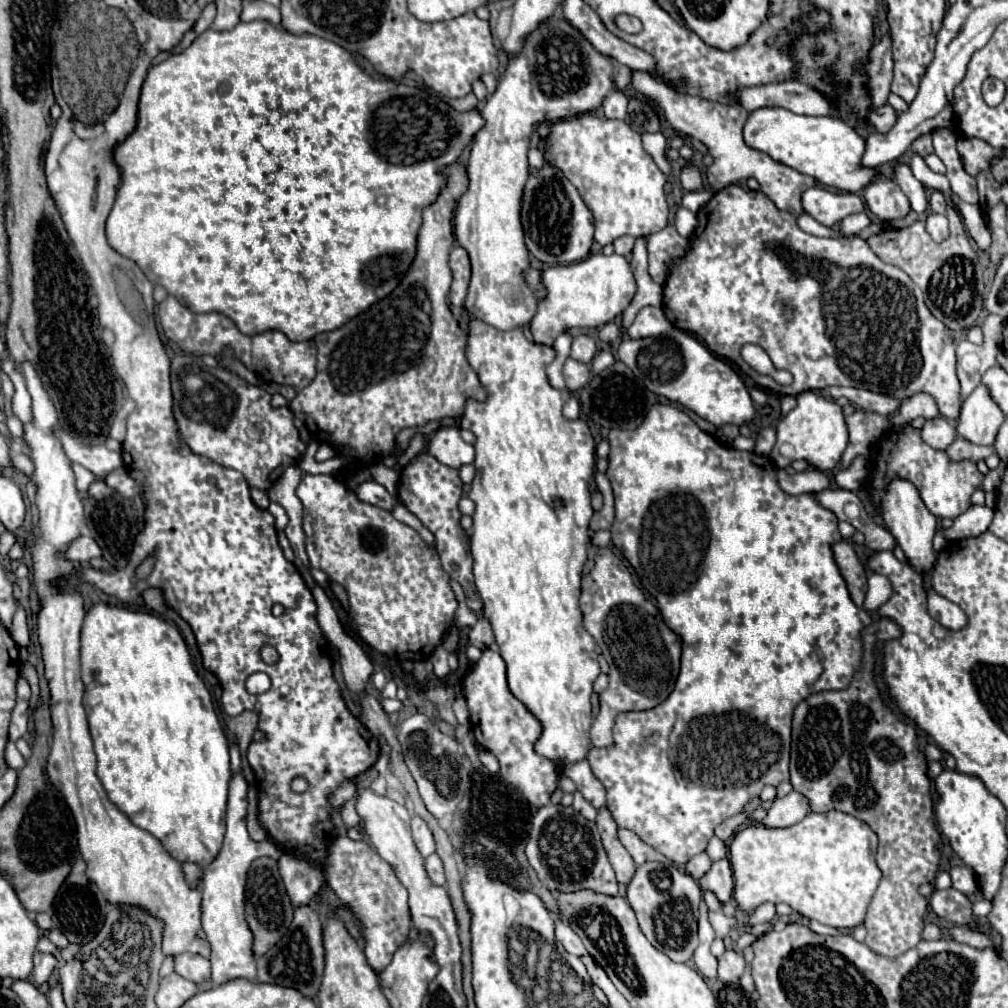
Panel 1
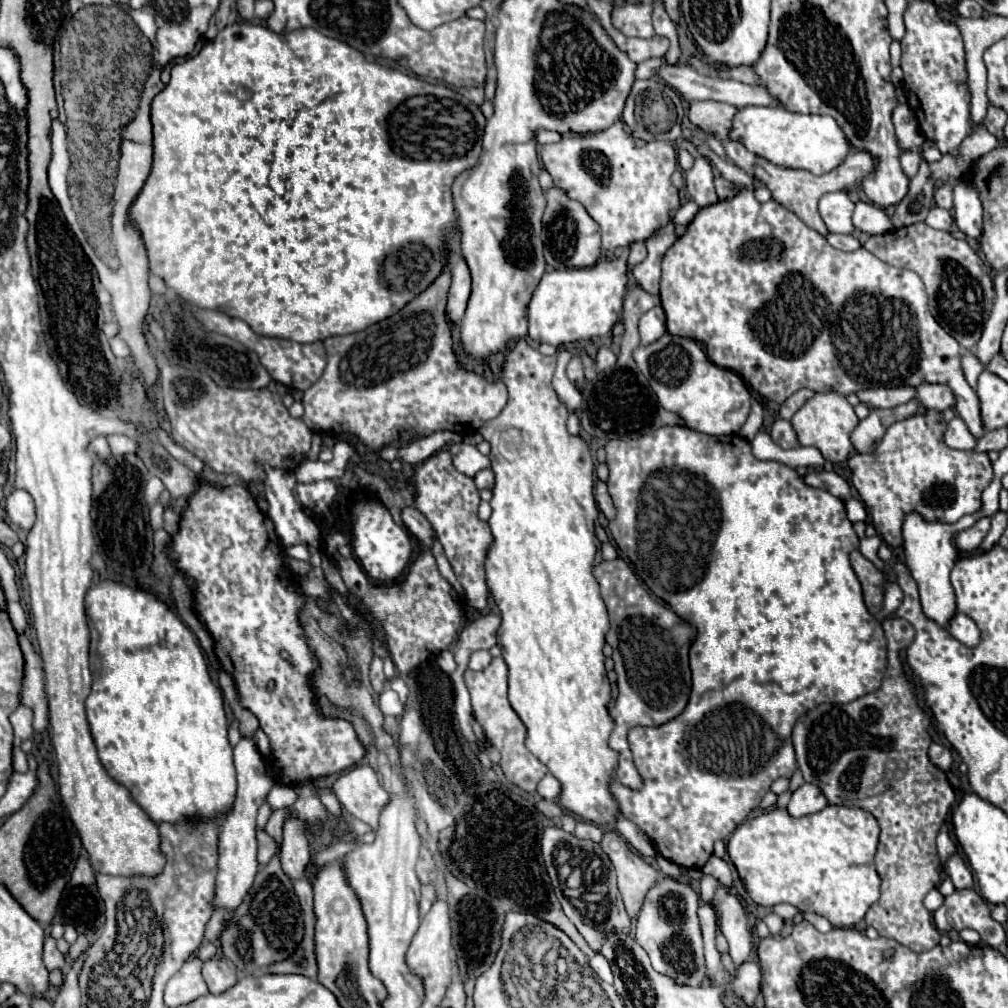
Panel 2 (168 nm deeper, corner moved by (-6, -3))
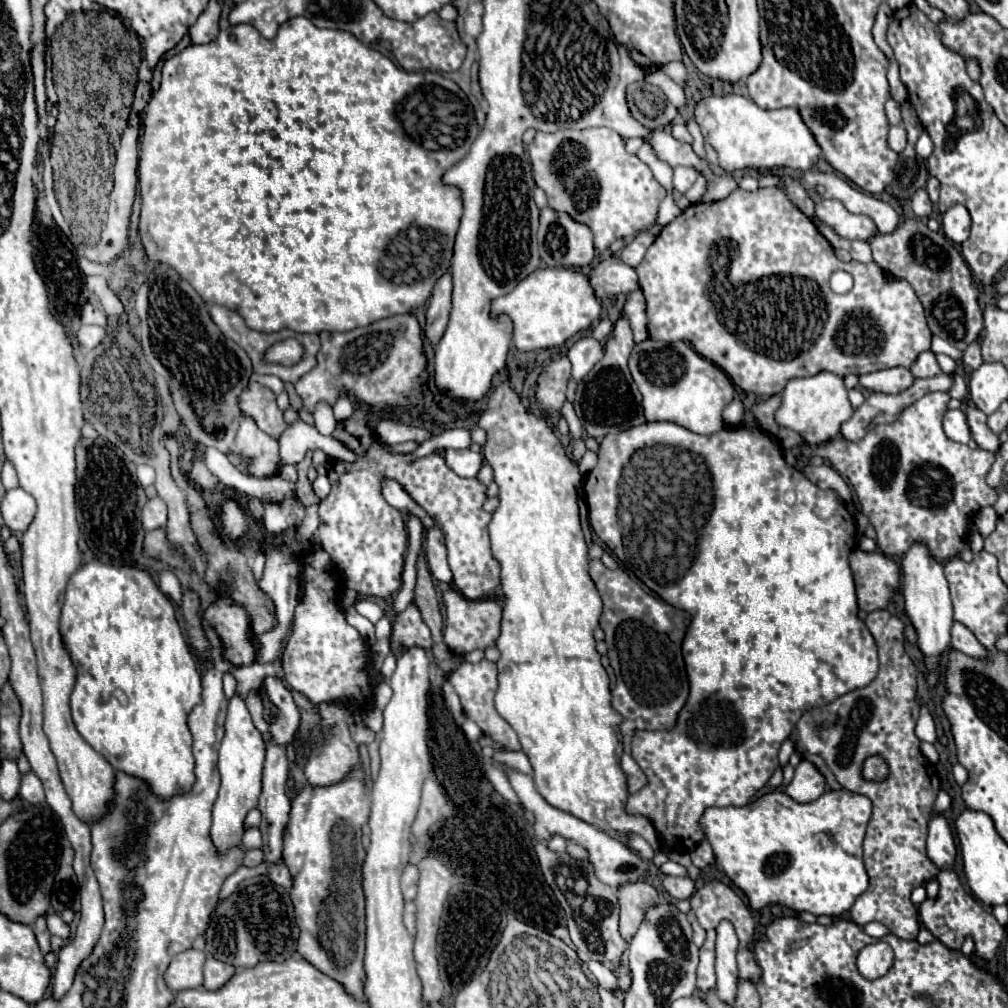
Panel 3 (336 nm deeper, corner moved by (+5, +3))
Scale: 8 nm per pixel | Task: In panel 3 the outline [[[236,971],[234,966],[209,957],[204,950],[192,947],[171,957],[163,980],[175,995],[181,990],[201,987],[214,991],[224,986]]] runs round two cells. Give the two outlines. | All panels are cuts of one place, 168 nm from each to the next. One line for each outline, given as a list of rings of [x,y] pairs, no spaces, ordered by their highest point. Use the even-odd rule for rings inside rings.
[[[194,947],[171,957],[163,975],[166,987],[176,995],[181,990],[203,987],[203,965],[206,951]]]
[[[208,956],[203,965],[203,987],[205,990],[218,990],[236,971],[234,966]]]

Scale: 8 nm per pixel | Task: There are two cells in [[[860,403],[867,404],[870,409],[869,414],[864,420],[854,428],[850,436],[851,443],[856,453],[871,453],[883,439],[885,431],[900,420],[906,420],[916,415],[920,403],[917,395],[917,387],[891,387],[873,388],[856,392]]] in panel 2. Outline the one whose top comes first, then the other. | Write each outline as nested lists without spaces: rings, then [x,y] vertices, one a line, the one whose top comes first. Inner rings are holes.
[[[917,387],[873,388],[856,392],[860,403],[873,408],[896,408],[907,404],[917,395]]]
[[[917,397],[896,408],[873,408],[854,428],[850,436],[856,453],[871,453],[883,439],[885,431],[900,420],[916,415],[920,407]]]

